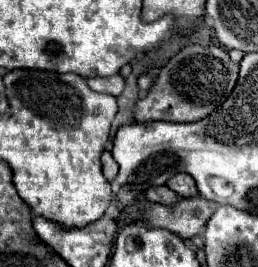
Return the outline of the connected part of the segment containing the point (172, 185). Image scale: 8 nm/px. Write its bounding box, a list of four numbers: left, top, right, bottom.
[166,174,198,198]

